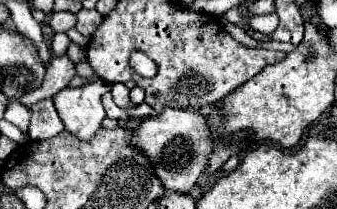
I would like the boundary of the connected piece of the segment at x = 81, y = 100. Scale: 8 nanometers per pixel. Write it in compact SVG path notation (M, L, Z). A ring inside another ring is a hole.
M96 80L92 84L72 88L66 86L60 90L52 102L66 126L80 140L90 140L106 118L104 106L100 102L102 94L108 92L110 86L104 80Z

